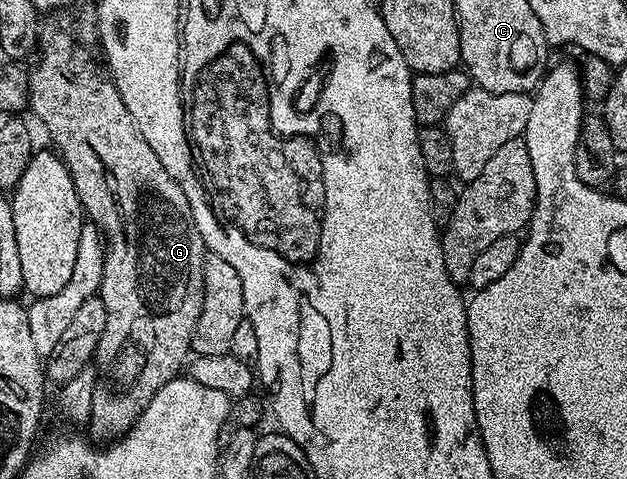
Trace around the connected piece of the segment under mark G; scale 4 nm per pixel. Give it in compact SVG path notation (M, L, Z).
M52 16L48 23L46 21L39 27L38 53L35 55L36 63L30 66L28 73L28 103L30 111L38 121L44 122L44 130L52 137L51 145L55 147L61 158L68 166L69 172L74 180L76 194L80 197L80 205L83 206L87 221L102 231L106 239L104 248L104 275L100 285L99 298L106 304L106 328L102 328L102 336L98 340L98 348L94 355L94 365L96 368L96 384L92 393L92 407L90 416L86 423L87 433L91 441L96 444L111 444L117 438L122 438L127 430L138 420L138 416L150 404L152 397L166 384L171 378L177 377L180 370L185 369L186 363L190 358L192 350L192 333L198 324L198 316L202 312L202 300L204 299L204 259L206 257L206 247L198 228L194 224L194 216L190 212L190 204L186 200L186 192L182 192L180 185L162 168L162 160L154 153L154 148L146 144L138 124L134 124L134 116L130 116L130 108L122 104L118 88L103 73L96 71L94 63L88 59L89 51L78 41L77 35L72 34L59 22L59 17Z

